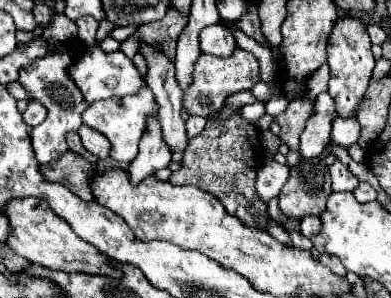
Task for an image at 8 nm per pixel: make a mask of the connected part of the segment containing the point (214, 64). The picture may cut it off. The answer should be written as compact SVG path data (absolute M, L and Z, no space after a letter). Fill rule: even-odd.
M238 47L230 57L214 57L214 55L202 53L194 65L194 83L184 93L184 107L188 109L190 115L206 117L222 107L224 97L236 91L252 89L258 81L260 81L260 63L250 51L244 51Z

